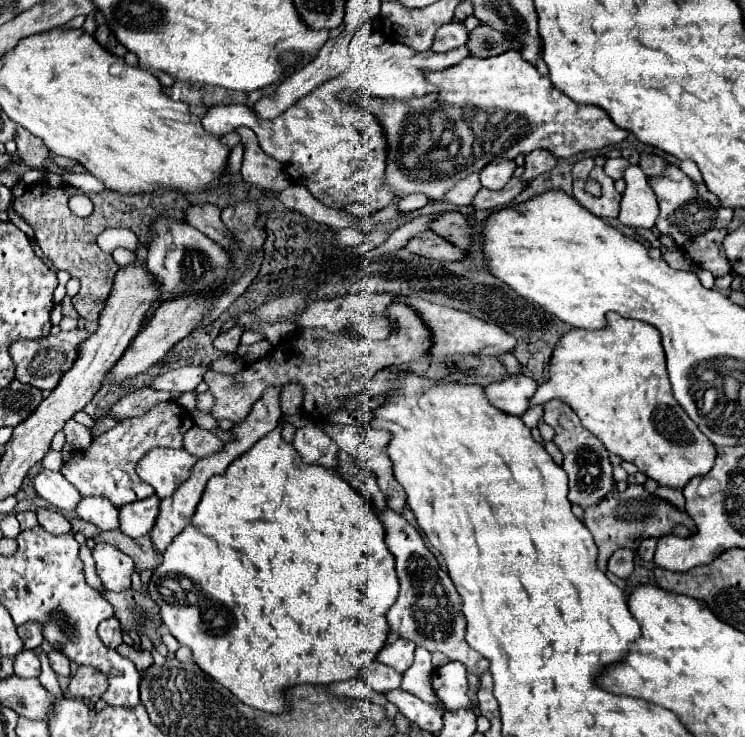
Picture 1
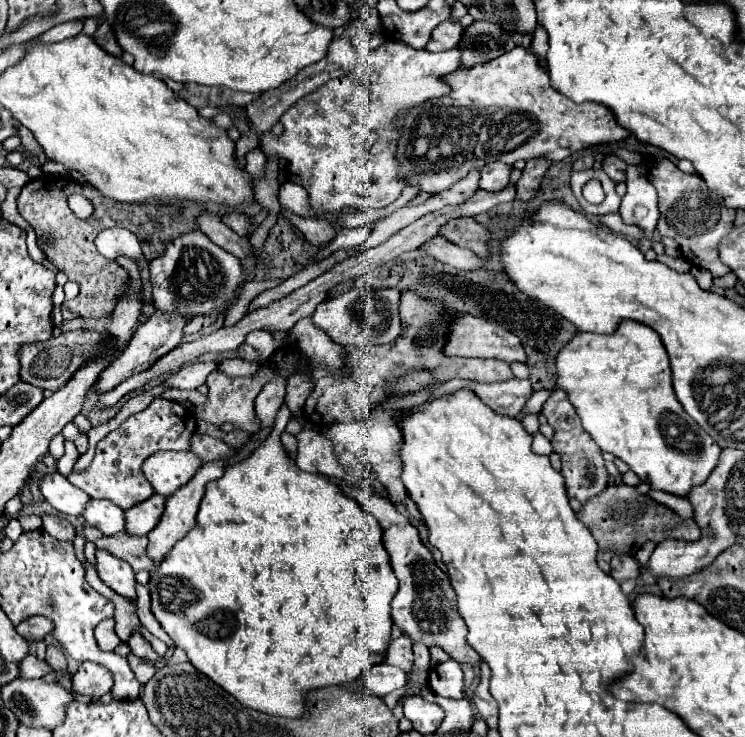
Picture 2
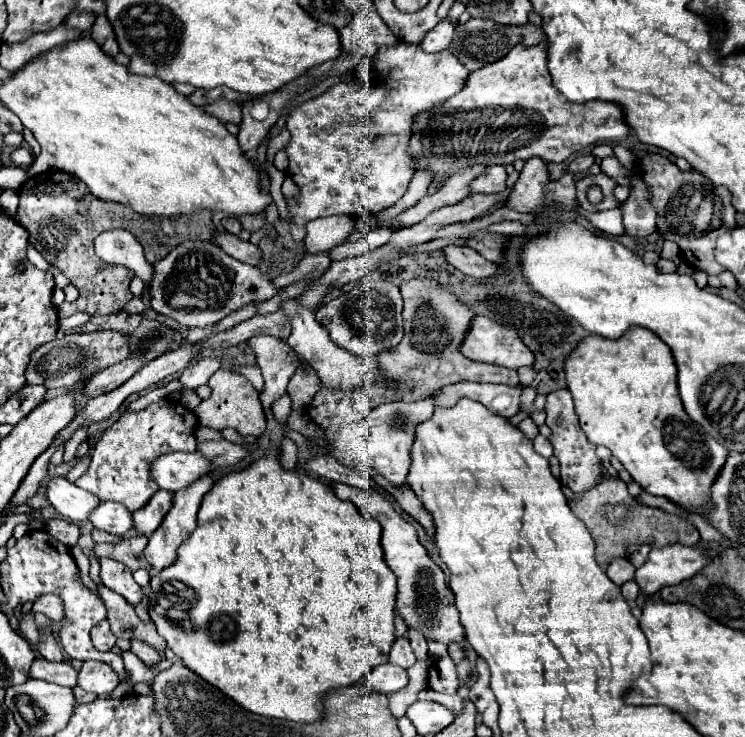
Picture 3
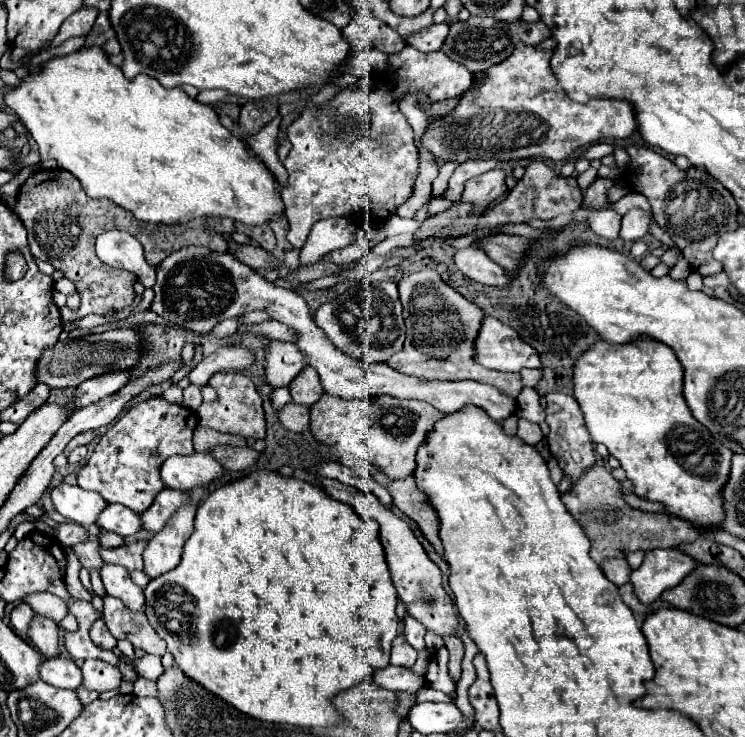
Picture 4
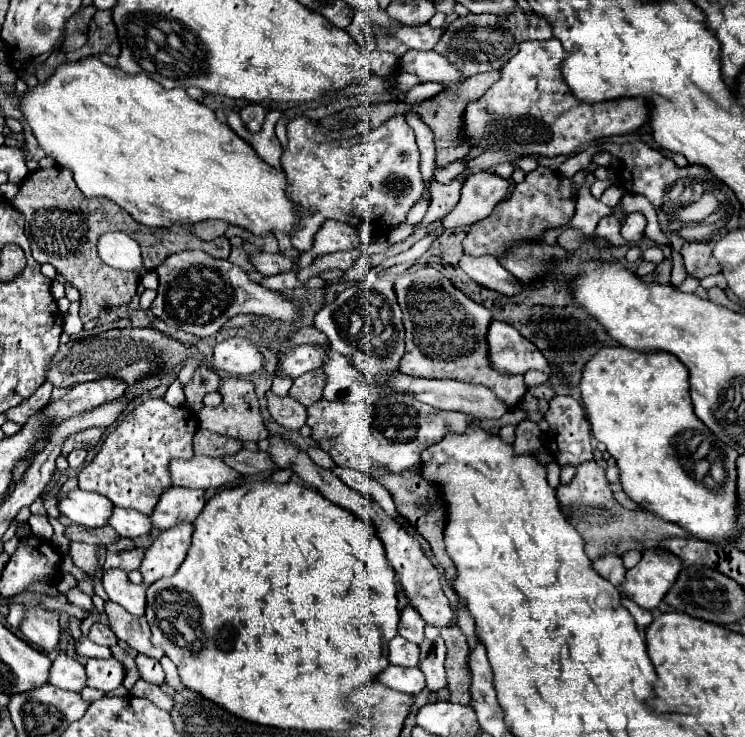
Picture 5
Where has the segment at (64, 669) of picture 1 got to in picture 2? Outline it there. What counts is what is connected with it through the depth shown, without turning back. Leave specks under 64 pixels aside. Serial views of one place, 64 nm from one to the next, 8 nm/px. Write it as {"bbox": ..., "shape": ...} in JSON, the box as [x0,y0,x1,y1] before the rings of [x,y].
{"bbox":[46,644,66,668],"shape":[[[54,644],[48,646],[46,648],[46,662],[52,664],[54,668],[66,668],[66,656],[64,656],[62,648],[54,646]]]}

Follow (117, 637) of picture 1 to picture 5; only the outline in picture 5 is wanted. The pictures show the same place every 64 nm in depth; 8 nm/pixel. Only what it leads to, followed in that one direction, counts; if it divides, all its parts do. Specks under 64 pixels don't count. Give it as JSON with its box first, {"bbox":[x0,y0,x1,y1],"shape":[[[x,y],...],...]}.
{"bbox":[88,622,118,646],"shape":[[[96,622],[94,626],[92,626],[92,630],[90,630],[90,634],[88,634],[88,638],[92,640],[92,642],[96,642],[96,644],[102,644],[102,646],[114,646],[118,640],[116,640],[116,636],[114,636],[114,632],[110,630],[110,628],[106,628],[106,626],[102,626],[100,622]]]}

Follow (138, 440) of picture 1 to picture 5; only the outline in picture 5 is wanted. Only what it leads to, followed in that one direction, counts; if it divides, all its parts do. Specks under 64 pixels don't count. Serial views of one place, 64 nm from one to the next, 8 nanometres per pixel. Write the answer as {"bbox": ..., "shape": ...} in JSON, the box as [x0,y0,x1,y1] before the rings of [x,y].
{"bbox":[80,398,198,514],"shape":[[[150,398],[126,414],[126,418],[108,434],[92,464],[80,470],[80,488],[106,496],[118,508],[150,514],[162,492],[172,486],[170,462],[190,460],[194,456],[192,438],[196,430],[198,418],[190,408],[174,408],[162,398]]]}

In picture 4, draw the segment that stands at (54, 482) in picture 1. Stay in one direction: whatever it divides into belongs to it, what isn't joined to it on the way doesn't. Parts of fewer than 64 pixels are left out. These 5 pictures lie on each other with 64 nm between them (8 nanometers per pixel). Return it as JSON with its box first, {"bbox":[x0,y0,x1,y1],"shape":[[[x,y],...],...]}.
{"bbox":[52,484,106,526],"shape":[[[60,484],[52,490],[56,510],[70,522],[90,526],[96,524],[98,514],[106,508],[106,500],[98,492],[88,492],[78,486]]]}

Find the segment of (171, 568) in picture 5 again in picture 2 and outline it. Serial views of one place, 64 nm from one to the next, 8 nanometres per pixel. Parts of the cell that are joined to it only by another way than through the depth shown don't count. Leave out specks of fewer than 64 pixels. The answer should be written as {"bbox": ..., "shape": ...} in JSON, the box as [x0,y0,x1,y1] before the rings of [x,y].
{"bbox":[148,460,224,564],"shape":[[[218,460],[216,464],[212,462],[206,462],[204,468],[200,468],[200,472],[196,472],[196,476],[184,486],[180,488],[180,492],[174,492],[170,498],[168,498],[168,504],[166,504],[166,510],[164,510],[164,516],[162,520],[158,522],[158,526],[148,534],[148,558],[154,560],[156,564],[160,564],[172,550],[172,546],[182,540],[182,536],[186,536],[194,526],[196,526],[196,512],[198,512],[198,506],[200,506],[200,500],[204,496],[204,490],[206,490],[206,484],[220,478],[224,474],[224,460]]]}

